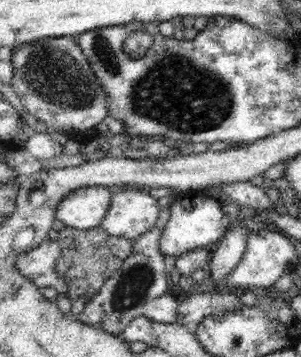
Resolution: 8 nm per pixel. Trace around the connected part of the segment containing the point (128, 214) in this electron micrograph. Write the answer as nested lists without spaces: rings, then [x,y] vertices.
[[[121,187],[117,193],[112,193],[112,199],[110,199],[105,216],[101,219],[100,226],[108,235],[135,240],[156,225],[159,206],[159,201],[150,194]]]

